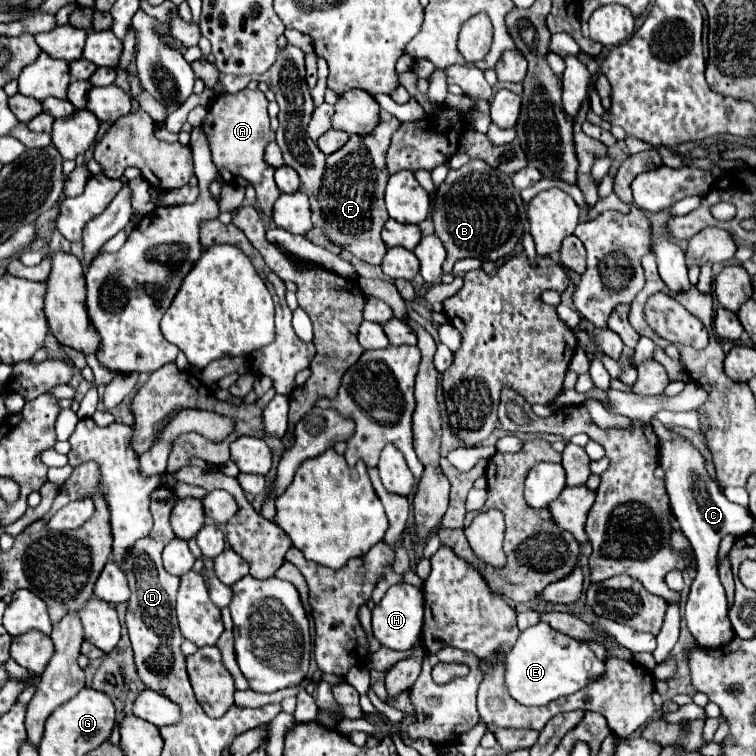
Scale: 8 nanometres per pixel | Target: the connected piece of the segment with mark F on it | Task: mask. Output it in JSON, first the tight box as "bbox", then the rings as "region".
{"bbox":[320,112,400,264],"region":[[[380,112],[380,120],[370,134],[352,134],[350,140],[326,156],[328,172],[324,174],[324,192],[320,192],[320,210],[328,220],[326,234],[338,246],[350,250],[368,264],[380,264],[386,254],[386,244],[380,238],[382,226],[388,220],[384,206],[384,188],[388,182],[386,150],[392,134],[400,128],[400,120],[388,112]]]}

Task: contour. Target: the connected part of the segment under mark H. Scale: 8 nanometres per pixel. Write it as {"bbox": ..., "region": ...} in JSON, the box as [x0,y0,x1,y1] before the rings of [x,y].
{"bbox":[372,584,424,650],"region":[[[396,584],[391,586],[382,602],[372,610],[372,630],[374,638],[390,648],[390,650],[410,650],[414,642],[420,638],[424,620],[424,596],[420,588],[409,584]]]}

